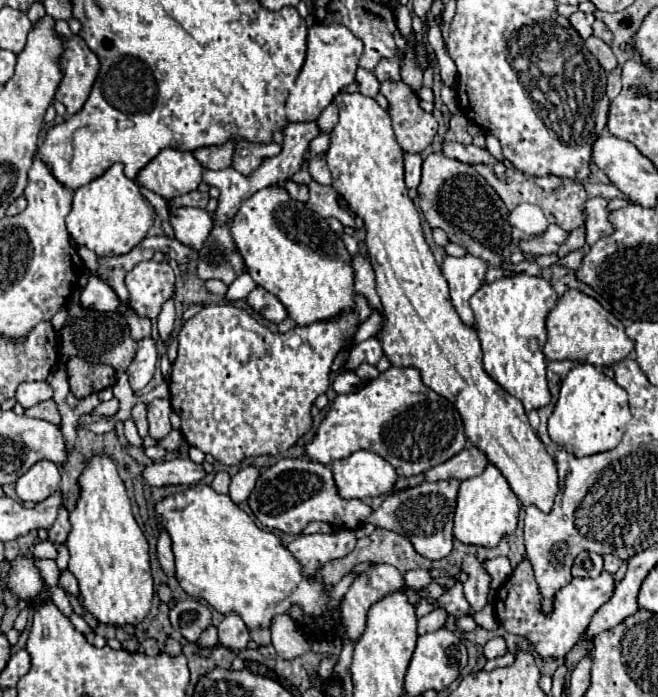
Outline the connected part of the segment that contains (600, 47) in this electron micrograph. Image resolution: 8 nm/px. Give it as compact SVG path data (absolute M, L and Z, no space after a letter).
M590 36L588 40L586 40L586 46L588 46L588 50L598 58L598 62L600 62L600 66L604 68L604 70L614 70L616 66L618 66L618 62L616 62L616 56L614 56L614 52L610 50L610 46L608 44L604 44L602 40L598 40L596 36Z

